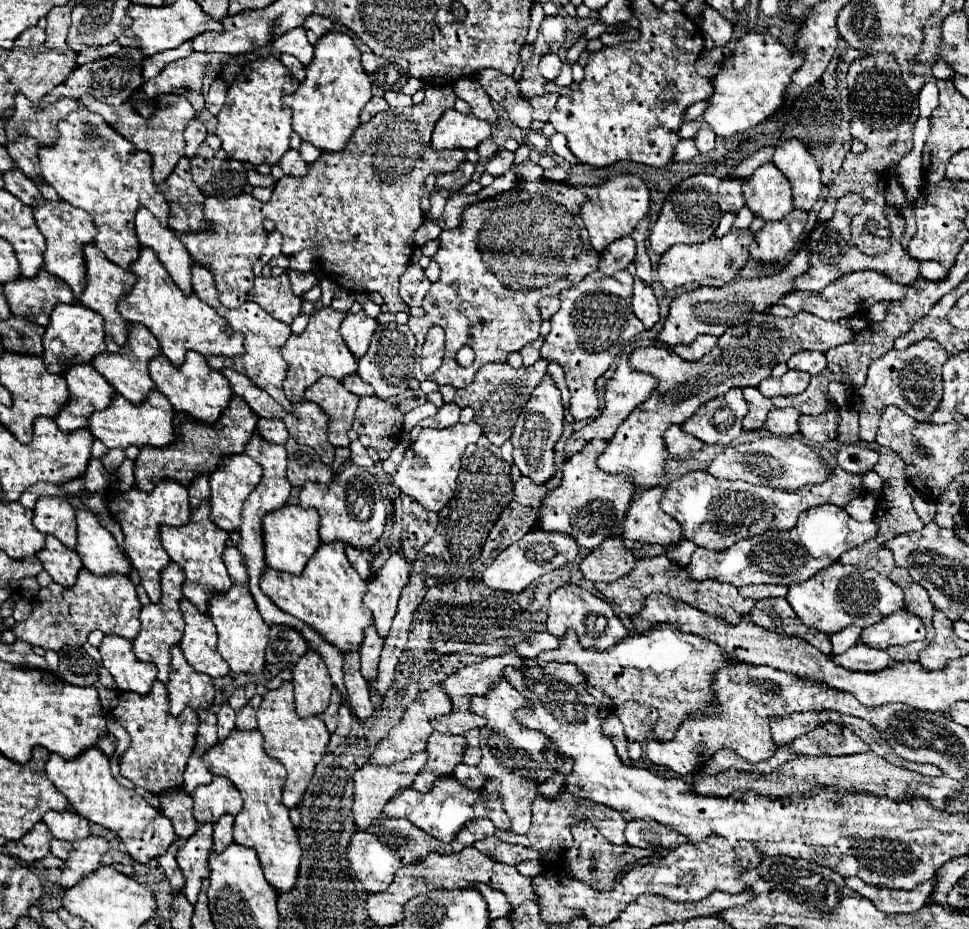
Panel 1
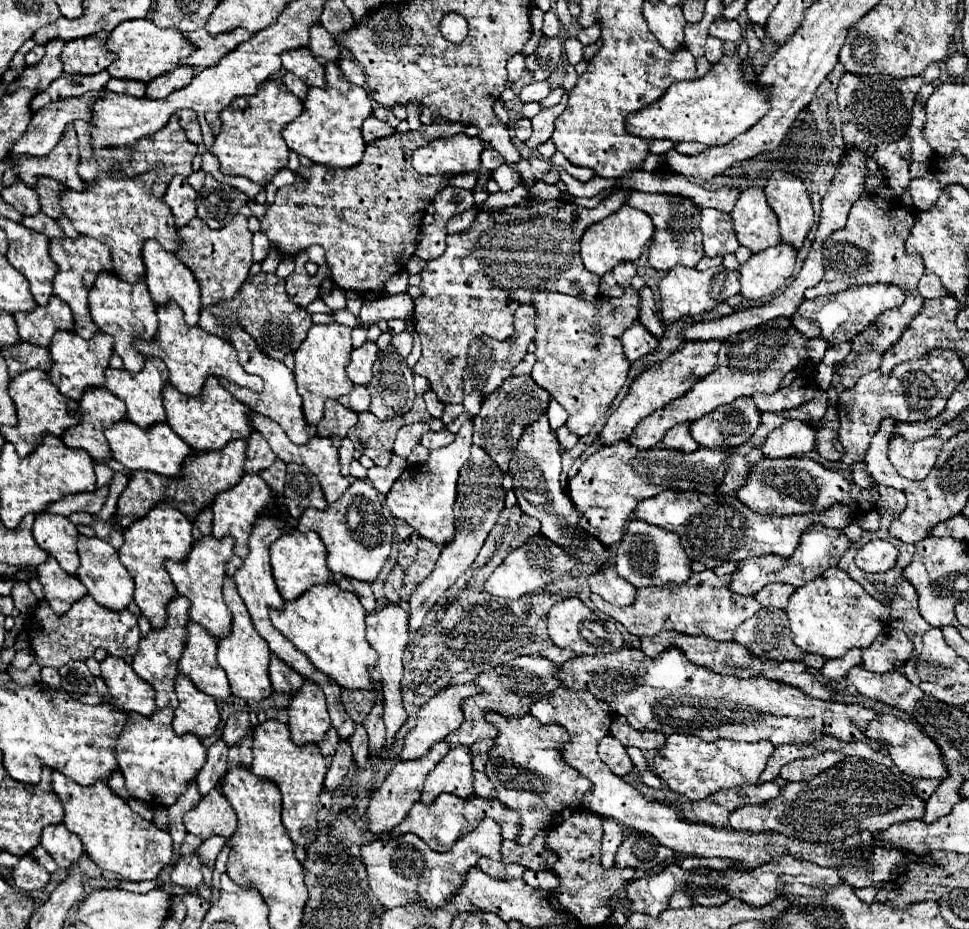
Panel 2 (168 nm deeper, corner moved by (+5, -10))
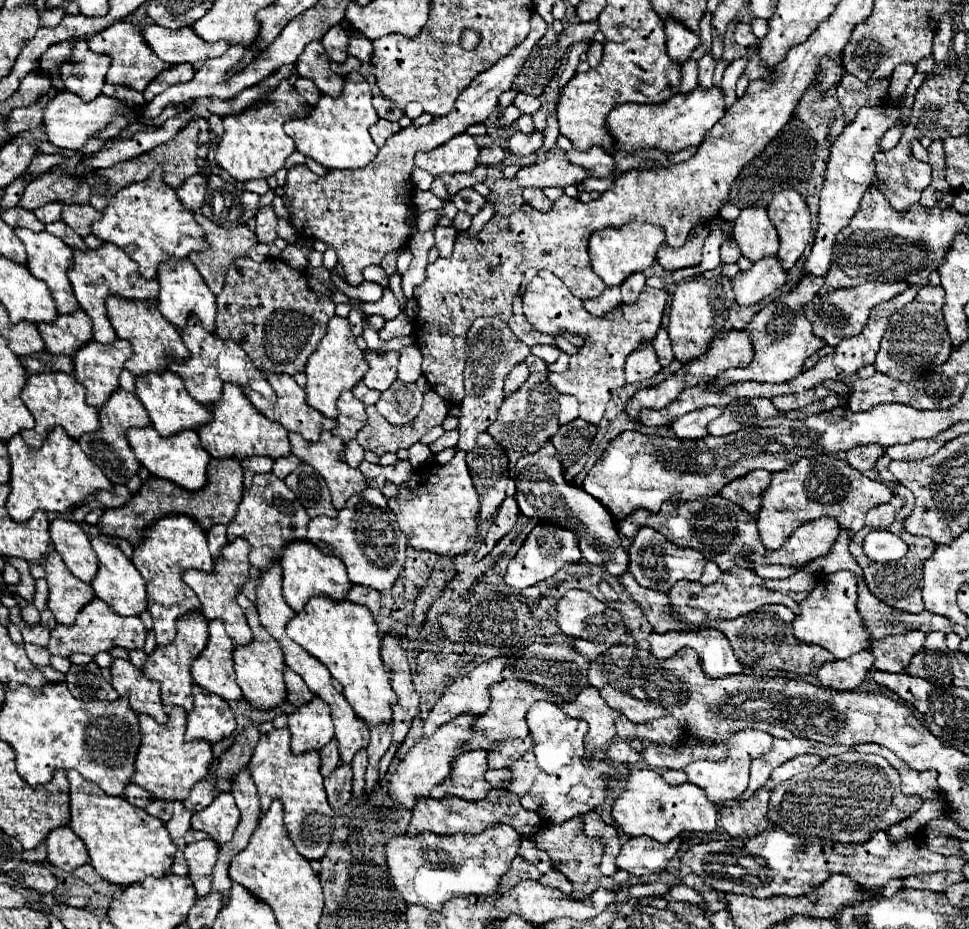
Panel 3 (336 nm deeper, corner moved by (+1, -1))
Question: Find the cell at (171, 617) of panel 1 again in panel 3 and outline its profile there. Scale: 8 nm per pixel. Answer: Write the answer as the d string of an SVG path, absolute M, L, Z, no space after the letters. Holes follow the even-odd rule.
M193 610L185 616L181 616L177 620L177 638L167 644L167 646L157 646L151 654L147 654L143 672L147 678L151 680L159 680L161 684L161 700L165 706L181 706L183 710L193 710L193 678L191 678L191 662L193 658L197 658L197 654L201 654L201 650L205 648L209 638L209 630L207 630L207 620L203 618L203 614L199 610Z

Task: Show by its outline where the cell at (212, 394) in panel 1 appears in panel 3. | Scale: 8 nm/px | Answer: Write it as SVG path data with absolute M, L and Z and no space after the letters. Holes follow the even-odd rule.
M225 384L223 396L213 406L207 406L211 412L211 420L197 428L201 446L213 456L213 458L247 458L247 456L287 456L289 454L289 440L287 430L283 426L277 426L275 422L269 422L241 392L239 386Z

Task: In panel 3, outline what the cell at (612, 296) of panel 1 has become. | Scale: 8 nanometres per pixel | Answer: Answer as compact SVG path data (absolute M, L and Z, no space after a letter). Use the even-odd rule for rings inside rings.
M539 270L537 276L531 280L523 296L523 314L529 320L529 324L541 334L561 336L563 332L569 332L577 338L583 338L583 346L579 346L579 352L571 356L569 368L561 374L549 372L547 378L561 394L571 394L579 400L579 416L585 422L601 422L611 394L625 384L625 358L639 346L639 342L655 338L661 326L665 302L665 290L645 286L635 304L619 304L605 316L593 316L553 272Z

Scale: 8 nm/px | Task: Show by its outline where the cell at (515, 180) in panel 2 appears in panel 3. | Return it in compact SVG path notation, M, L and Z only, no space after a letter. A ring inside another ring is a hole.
M547 158L539 164L531 164L531 166L519 166L519 172L515 176L515 182L525 188L525 186L537 186L537 188L545 188L545 186L569 186L575 184L579 180L585 180L587 174L583 168L569 164L567 160L561 158Z

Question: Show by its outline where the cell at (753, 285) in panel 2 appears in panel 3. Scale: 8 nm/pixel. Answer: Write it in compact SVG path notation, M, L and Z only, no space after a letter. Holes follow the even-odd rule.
M777 256L761 258L761 262L755 262L749 270L739 272L733 278L735 300L741 306L757 304L759 300L767 298L777 288L781 288L785 280L787 280L787 270L781 266L781 260Z

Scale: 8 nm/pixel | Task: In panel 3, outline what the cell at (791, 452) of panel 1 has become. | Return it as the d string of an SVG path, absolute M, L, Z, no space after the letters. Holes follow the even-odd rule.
M829 454L801 458L793 468L781 470L781 474L771 474L771 484L761 496L761 514L757 516L759 534L767 550L777 550L781 542L785 542L785 538L803 522L821 516L833 516L843 528L849 528L853 536L865 526L865 514L873 506L889 502L891 496L893 492L885 482L867 478L865 474L851 468L845 460L837 460Z

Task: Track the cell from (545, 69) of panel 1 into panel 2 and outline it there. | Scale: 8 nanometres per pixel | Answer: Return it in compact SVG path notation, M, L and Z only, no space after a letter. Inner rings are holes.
M541 81L541 83L531 83L531 85L527 85L527 87L523 87L521 89L521 93L519 93L519 99L521 99L521 103L529 103L529 101L541 101L541 99L545 99L547 95L549 95L549 83L547 81Z

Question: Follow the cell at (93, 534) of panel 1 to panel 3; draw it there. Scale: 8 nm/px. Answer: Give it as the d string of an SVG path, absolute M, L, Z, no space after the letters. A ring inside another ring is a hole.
M91 536L91 546L97 554L99 560L99 568L97 574L91 582L95 596L105 600L117 614L121 616L137 616L147 608L147 600L145 600L145 582L139 574L139 570L135 570L133 562L121 552L119 546L109 544L107 540L103 540L103 536Z

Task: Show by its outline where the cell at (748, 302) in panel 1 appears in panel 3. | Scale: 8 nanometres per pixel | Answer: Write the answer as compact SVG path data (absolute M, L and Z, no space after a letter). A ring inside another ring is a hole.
M911 64L897 66L897 70L891 76L891 86L889 86L891 102L887 104L887 108L885 110L881 110L881 108L859 110L855 120L833 142L831 158L827 162L827 172L825 172L825 184L821 190L821 202L819 202L819 228L817 228L815 242L813 242L809 260L805 262L805 270L803 270L801 278L825 276L829 272L835 236L853 218L863 192L873 184L873 156L875 156L875 152L879 152L879 138L885 134L887 128L891 128L897 122L899 114L895 112L895 104L897 104L899 96L905 94L905 88L913 74L915 74L915 66L911 66Z

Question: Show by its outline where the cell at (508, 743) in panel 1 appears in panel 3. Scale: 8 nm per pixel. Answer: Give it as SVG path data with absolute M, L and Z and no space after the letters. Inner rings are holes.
M551 702L533 704L529 728L531 728L533 746L521 760L517 760L517 762L513 762L513 766L509 766L513 776L511 776L507 790L517 796L529 794L529 796L545 800L541 806L541 818L545 822L563 824L577 814L587 814L589 810L599 808L605 800L607 778L621 776L627 772L627 770L619 770L611 764L605 764L603 760L597 760L597 758L593 758L593 762L589 766L585 766L583 764L583 758L585 758L583 738L587 734L585 720L569 718L567 714L563 714L561 708L557 708ZM529 756L533 756L533 760L529 760ZM577 788L579 788L579 792L573 794L573 790L577 790ZM571 796L575 796L575 798L571 798Z

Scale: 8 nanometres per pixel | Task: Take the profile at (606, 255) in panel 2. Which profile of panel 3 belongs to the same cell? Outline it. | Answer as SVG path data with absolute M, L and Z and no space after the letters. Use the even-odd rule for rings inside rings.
M627 222L625 226L609 226L591 234L589 258L595 274L603 278L607 286L619 286L629 274L643 272L655 262L657 248L665 242L665 232L659 226L647 222Z

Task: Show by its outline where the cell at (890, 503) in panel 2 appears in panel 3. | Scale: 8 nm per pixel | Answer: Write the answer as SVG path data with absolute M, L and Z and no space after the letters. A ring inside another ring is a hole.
M899 482L893 484L893 492L905 500L905 506L901 508L901 512L897 512L895 522L893 522L891 526L887 526L887 530L895 532L897 536L901 536L901 538L907 542L907 546L909 546L907 556L905 556L903 560L889 563L869 560L869 558L863 553L863 550L861 550L861 542L863 542L865 536L870 531L874 530L874 528L869 528L868 526L865 526L858 531L855 538L851 540L851 544L849 544L849 552L855 556L857 564L861 566L861 570L863 570L863 578L865 578L865 584L869 586L869 592L871 592L873 596L877 596L881 602L893 606L895 610L901 610L901 612L913 612L913 614L915 614L915 612L923 612L923 610L925 610L925 608L923 608L923 600L921 600L921 566L923 566L923 562L933 554L933 550L935 550L935 542L933 542L931 538L925 538L925 536L911 536L911 534L907 534L905 530L901 530L901 520L903 520L903 518L905 518L905 516L907 516L907 514L909 514L909 512L915 507L915 498L913 498L913 493L909 492L909 490L907 490L903 484L899 484Z

